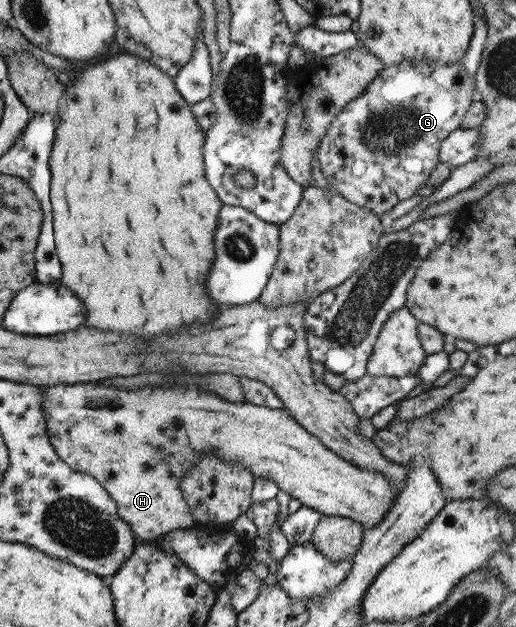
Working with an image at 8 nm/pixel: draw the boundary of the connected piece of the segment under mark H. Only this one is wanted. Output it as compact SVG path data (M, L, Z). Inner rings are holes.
M81 382L81 383L57 383L51 386L41 386L41 392L43 392L43 403L41 403L41 410L43 410L43 418L45 418L45 424L47 424L47 436L49 436L49 442L53 446L53 451L61 457L61 461L65 462L72 470L83 472L91 477L95 478L99 482L109 497L115 502L115 508L119 517L126 521L129 528L132 530L135 538L139 541L155 541L157 537L162 534L167 534L169 531L187 528L197 525L197 521L190 514L191 510L187 507L183 495L181 495L181 489L179 489L179 480L183 478L183 475L189 472L189 468L195 464L195 460L201 456L201 454L215 454L217 458L221 458L223 462L237 462L241 466L245 466L251 470L253 477L262 476L273 480L278 489L282 489L285 493L289 494L289 497L299 500L301 506L315 509L317 513L322 515L343 515L359 523L359 526L364 529L377 528L385 517L385 513L389 511L389 507L394 504L396 500L397 490L393 488L393 484L389 482L387 476L377 472L377 470L367 470L367 468L359 468L355 464L347 460L343 460L337 454L327 449L317 437L307 432L305 428L301 427L285 409L269 409L269 407L261 407L259 405L253 405L247 403L229 403L229 401L222 399L215 395L203 395L195 389L175 389L175 391L167 391L167 389L155 389L155 391L149 391L147 387L141 389L133 389L131 391L119 390L115 387L103 385L102 383L95 382Z

